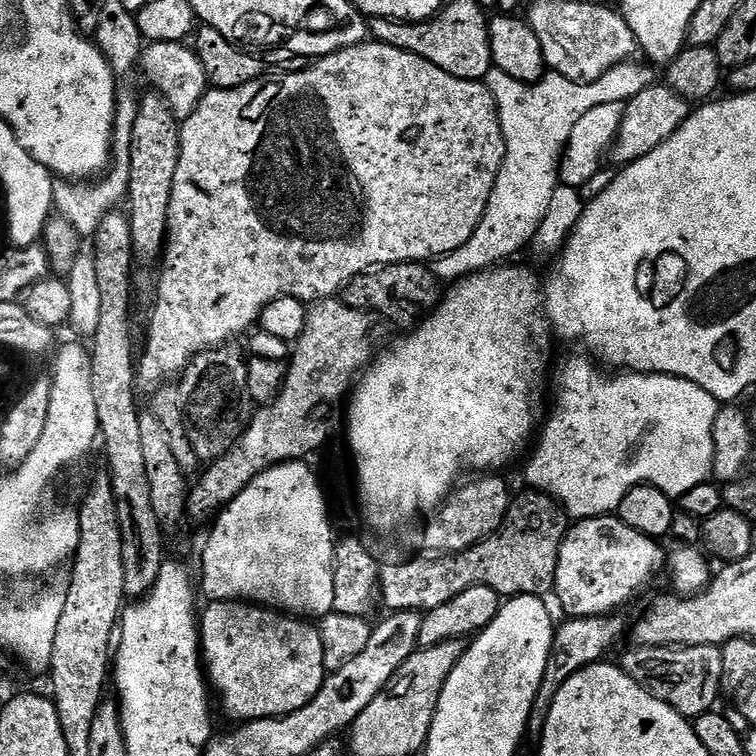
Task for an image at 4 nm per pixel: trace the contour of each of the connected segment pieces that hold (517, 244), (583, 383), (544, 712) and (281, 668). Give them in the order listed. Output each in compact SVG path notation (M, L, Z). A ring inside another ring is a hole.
M637 62L619 64L610 69L602 78L589 84L581 84L579 80L566 80L555 75L545 75L543 80L534 84L523 84L506 75L501 68L493 66L486 77L486 87L496 100L496 112L500 115L500 125L504 135L504 161L500 167L498 178L494 182L494 190L490 194L490 202L482 214L482 222L478 222L478 230L470 234L470 242L466 246L458 246L458 250L450 250L450 254L442 254L431 261L430 267L436 279L441 282L455 282L464 276L473 276L476 272L485 272L487 268L503 265L511 256L516 256L524 247L531 245L538 234L538 226L542 226L542 218L546 218L546 210L550 207L550 198L560 184L560 156L564 153L566 142L574 125L586 113L594 110L594 106L606 106L606 102L618 102L625 105L642 90L653 87L653 69L643 68Z
M584 356L570 357L556 372L556 405L544 429L543 424L539 429L532 457L531 452L527 457L527 487L551 496L569 517L591 518L619 509L622 498L639 484L653 484L667 496L679 498L686 490L709 483L714 462L714 418L720 412L721 401L686 378L664 376L661 372L628 372L607 380L600 376L601 369Z
M609 614L607 616L573 617L557 627L555 642L552 644L552 654L546 666L546 674L543 675L542 686L539 687L538 697L535 698L534 706L531 707L530 718L527 722L526 738L528 742L532 742L532 745L540 744L544 736L546 718L550 714L550 707L562 686L578 670L585 668L588 664L599 663L605 657L603 655L606 650L610 649L621 636L624 622L619 616Z
M214 600L207 606L198 620L206 672L211 687L220 691L225 710L236 722L289 716L305 708L319 694L326 679L326 649L315 623L243 600Z

